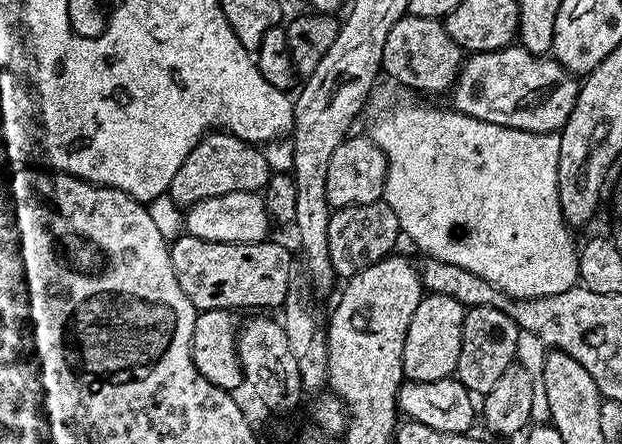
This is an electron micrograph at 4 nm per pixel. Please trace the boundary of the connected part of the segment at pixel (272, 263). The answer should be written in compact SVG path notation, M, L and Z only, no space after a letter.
M182 235L170 242L169 260L173 263L173 275L177 275L177 283L181 283L184 298L190 301L196 310L205 309L251 309L255 311L278 310L289 291L289 283L293 276L291 270L291 253L274 239L250 241L249 243L221 243L206 241L190 235Z

